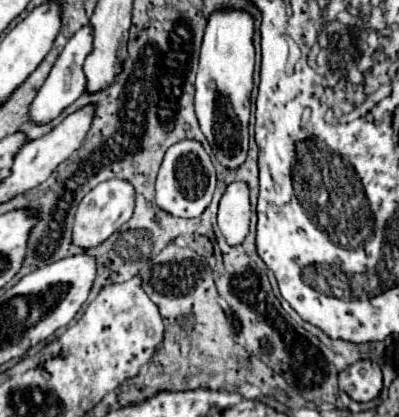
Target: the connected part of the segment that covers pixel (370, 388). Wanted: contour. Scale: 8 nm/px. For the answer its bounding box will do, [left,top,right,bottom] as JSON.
[340,359,382,401]

